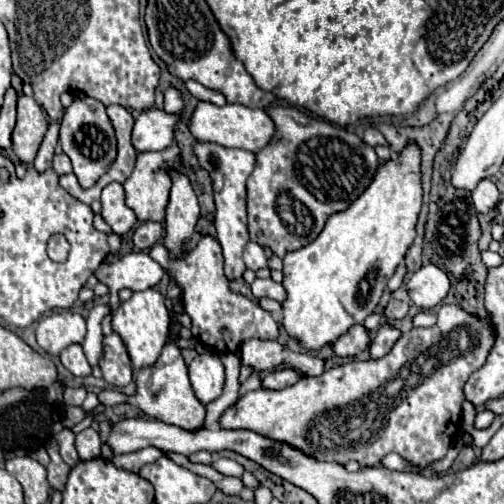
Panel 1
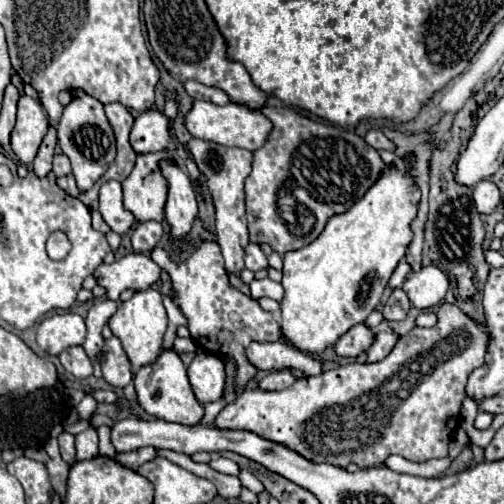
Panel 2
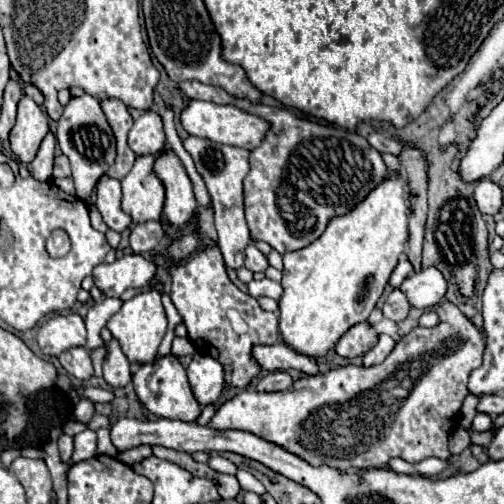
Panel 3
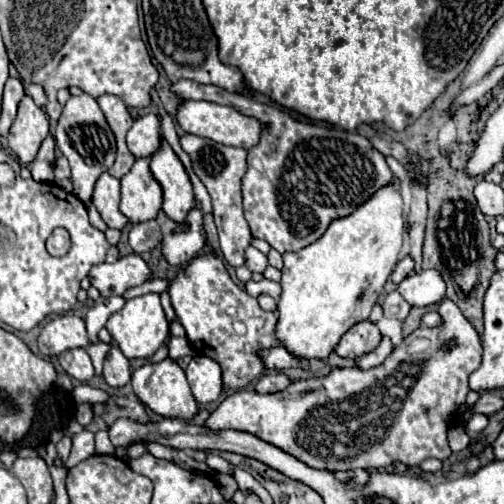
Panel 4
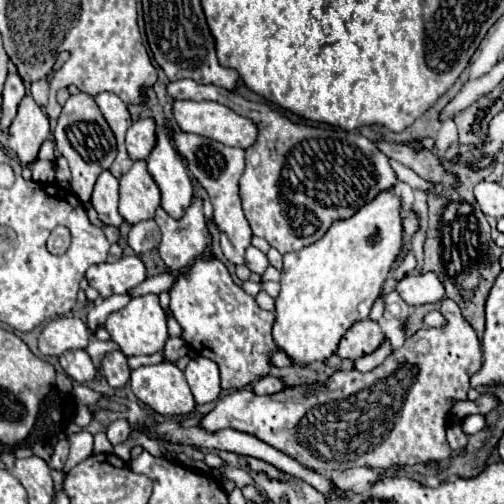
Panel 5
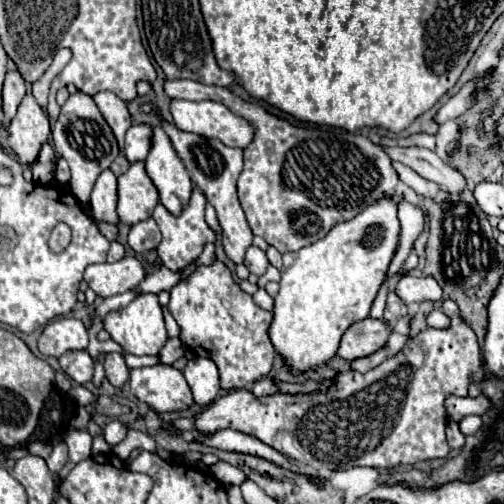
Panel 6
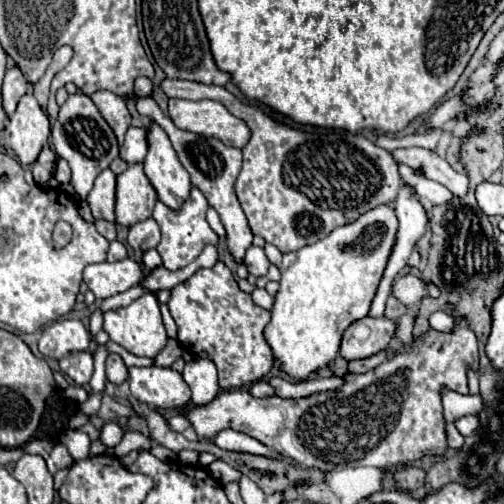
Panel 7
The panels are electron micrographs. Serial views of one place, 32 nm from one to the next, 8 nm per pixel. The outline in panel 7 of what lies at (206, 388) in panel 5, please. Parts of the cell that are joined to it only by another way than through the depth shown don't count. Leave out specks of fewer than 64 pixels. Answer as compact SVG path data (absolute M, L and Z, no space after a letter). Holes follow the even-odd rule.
M192 360L184 366L182 378L192 390L192 404L202 406L212 402L220 394L220 384L218 384L218 374L216 366L210 360Z

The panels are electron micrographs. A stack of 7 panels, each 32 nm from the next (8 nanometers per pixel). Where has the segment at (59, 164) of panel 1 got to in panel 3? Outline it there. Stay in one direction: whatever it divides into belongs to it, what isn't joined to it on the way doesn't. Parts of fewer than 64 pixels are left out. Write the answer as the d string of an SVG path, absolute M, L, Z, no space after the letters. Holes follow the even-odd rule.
M56 156L54 160L54 178L64 178L64 176L70 176L70 162L66 156Z

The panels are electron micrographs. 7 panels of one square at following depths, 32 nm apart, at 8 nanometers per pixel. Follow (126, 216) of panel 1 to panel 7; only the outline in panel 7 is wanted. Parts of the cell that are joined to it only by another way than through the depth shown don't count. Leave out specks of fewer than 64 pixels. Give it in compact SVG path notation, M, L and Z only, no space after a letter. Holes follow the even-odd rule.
M106 168L98 174L90 194L86 196L86 202L96 220L104 218L108 222L114 222L114 200L116 200L114 192L116 192L116 174L110 168Z

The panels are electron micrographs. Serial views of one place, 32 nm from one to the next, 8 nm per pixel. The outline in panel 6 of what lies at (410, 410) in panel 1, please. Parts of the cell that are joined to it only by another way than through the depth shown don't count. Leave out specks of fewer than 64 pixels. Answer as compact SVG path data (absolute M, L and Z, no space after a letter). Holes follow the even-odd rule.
M452 300L442 304L442 312L452 318L452 326L446 330L426 328L418 336L410 338L406 346L378 368L360 374L360 372L342 372L336 374L336 386L324 392L314 392L308 396L290 396L290 394L272 394L256 398L250 390L240 388L216 398L208 408L194 414L194 426L200 434L210 436L218 430L232 428L244 434L258 438L260 442L272 446L286 458L314 468L318 472L336 472L354 466L372 466L372 468L394 468L398 464L414 464L418 460L446 458L450 446L446 442L446 408L444 398L448 394L468 396L470 376L476 374L482 366L482 356L478 348L476 334L458 314L458 306Z

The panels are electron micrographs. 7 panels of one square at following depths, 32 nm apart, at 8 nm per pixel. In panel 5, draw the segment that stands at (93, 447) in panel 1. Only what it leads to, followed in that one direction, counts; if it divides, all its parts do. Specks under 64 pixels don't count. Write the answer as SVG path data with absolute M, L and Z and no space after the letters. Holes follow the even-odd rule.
M80 430L80 432L68 434L68 444L70 444L70 456L64 464L64 472L70 472L78 462L86 460L92 454L94 436L88 430Z

